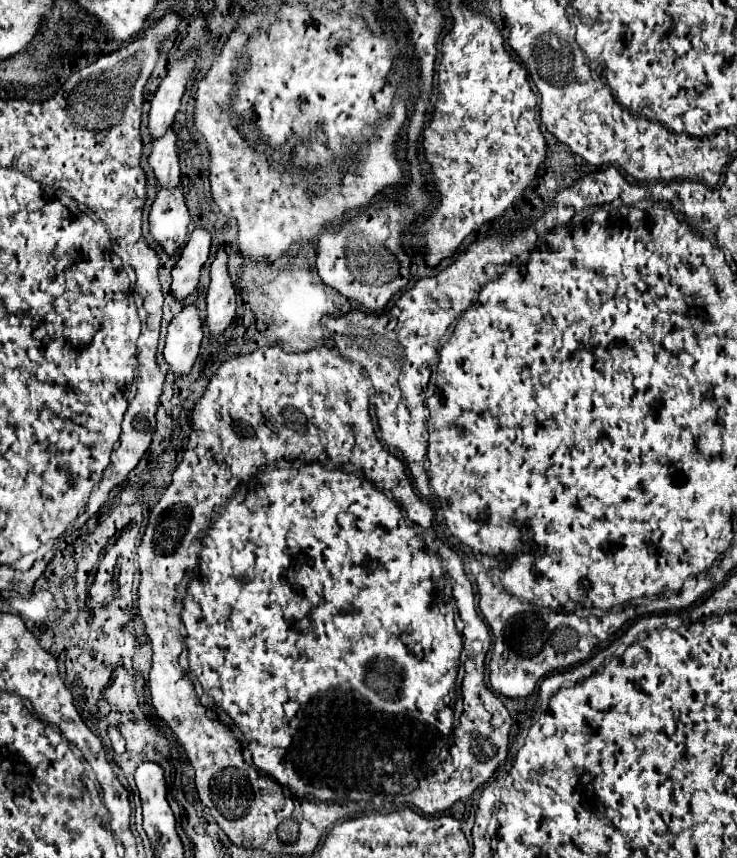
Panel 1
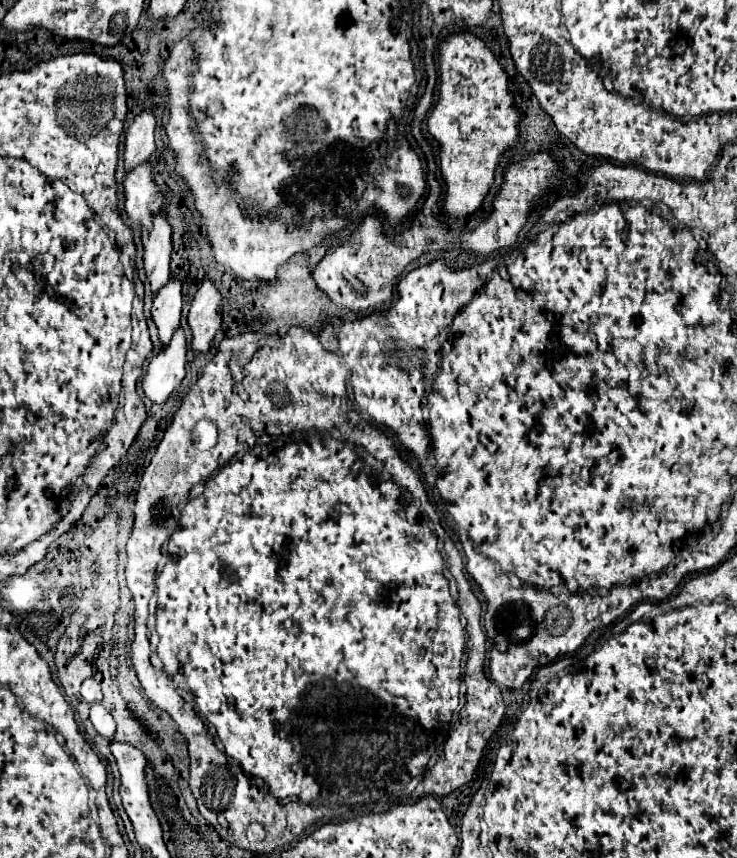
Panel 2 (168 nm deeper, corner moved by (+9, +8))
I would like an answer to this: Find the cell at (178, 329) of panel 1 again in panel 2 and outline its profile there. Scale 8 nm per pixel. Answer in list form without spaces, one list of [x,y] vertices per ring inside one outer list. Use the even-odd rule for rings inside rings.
[[[178,329],[174,333],[174,339],[170,341],[170,347],[152,357],[148,373],[142,377],[144,395],[156,405],[166,403],[166,399],[180,387],[186,375],[184,367],[186,367],[186,339],[184,331]]]

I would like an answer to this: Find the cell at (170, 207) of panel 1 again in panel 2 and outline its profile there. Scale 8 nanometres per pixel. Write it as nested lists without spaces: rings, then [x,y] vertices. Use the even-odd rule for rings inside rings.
[[[164,213],[154,219],[150,231],[142,231],[144,245],[144,271],[150,281],[152,297],[170,281],[170,253],[172,253],[172,227]]]

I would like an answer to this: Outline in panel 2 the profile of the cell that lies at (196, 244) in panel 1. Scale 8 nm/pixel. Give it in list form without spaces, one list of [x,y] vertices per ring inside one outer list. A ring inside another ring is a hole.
[[[172,277],[162,291],[158,291],[158,299],[152,305],[152,321],[156,323],[158,337],[162,349],[170,343],[174,331],[180,327],[180,311],[182,311],[182,281]]]

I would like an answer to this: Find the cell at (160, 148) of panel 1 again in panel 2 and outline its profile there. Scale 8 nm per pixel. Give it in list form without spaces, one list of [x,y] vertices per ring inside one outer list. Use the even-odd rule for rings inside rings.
[[[144,163],[142,167],[136,167],[130,175],[124,179],[124,209],[130,221],[138,227],[152,227],[152,217],[158,215],[162,209],[162,193],[158,191],[154,177],[152,177],[152,165]]]

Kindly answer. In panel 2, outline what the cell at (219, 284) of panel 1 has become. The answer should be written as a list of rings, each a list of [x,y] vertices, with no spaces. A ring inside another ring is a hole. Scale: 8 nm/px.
[[[204,279],[188,313],[188,325],[192,331],[190,349],[194,353],[210,351],[210,343],[222,323],[220,309],[222,309],[222,295],[218,293],[218,289],[212,285],[210,279]]]

